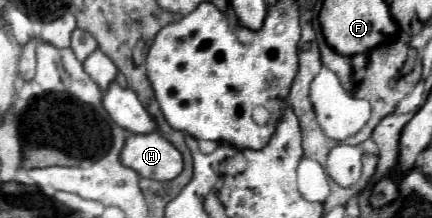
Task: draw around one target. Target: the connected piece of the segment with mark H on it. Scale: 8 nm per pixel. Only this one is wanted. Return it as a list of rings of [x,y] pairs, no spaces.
[[[159,132],[129,134],[121,150],[121,162],[133,168],[141,178],[167,182],[183,170],[181,152]]]

